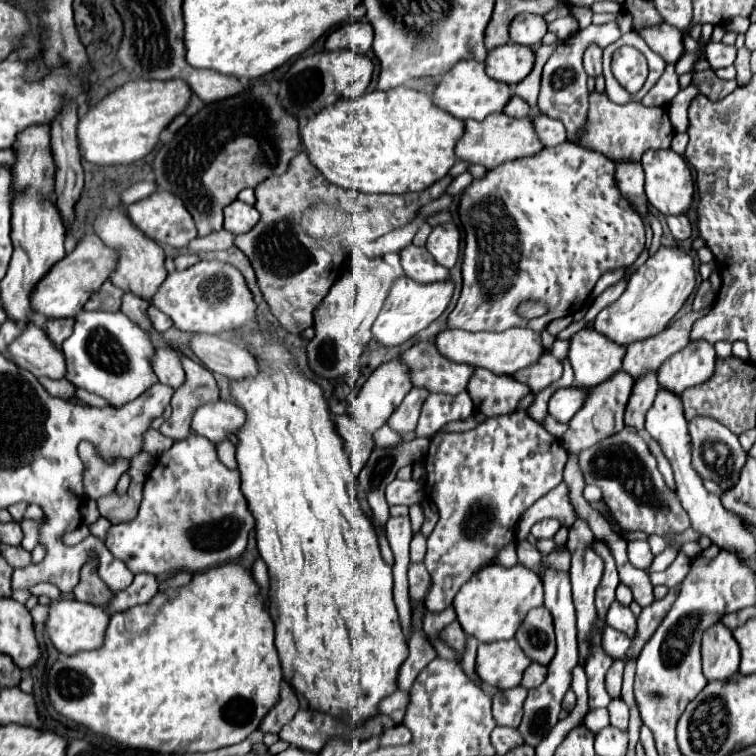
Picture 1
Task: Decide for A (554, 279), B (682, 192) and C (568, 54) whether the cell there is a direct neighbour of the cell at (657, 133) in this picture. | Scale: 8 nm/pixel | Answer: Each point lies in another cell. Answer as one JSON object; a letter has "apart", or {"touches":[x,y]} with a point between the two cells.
{"A":{"touches":[597,151]},"B":{"touches":[653,148]},"C":{"touches":[586,118]}}

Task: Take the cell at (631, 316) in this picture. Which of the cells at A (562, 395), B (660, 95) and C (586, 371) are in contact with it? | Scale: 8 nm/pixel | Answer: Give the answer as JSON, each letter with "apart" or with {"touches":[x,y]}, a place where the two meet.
{"A":"apart","B":"apart","C":{"touches":[607,338]}}

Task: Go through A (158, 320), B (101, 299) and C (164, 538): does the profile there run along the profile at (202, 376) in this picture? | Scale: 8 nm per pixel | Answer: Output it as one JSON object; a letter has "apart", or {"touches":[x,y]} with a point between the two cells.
{"A":"apart","B":"apart","C":{"touches":[182,438]}}

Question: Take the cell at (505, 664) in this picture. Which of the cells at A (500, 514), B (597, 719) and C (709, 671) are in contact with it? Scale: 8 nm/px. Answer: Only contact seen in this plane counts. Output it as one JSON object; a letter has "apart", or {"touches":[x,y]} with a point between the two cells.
{"A":"apart","B":"apart","C":"apart"}

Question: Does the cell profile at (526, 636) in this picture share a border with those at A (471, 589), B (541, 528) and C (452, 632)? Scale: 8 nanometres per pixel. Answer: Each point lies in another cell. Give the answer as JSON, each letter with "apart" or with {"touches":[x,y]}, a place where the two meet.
{"A":{"touches":[525,618]},"B":"apart","C":"apart"}

